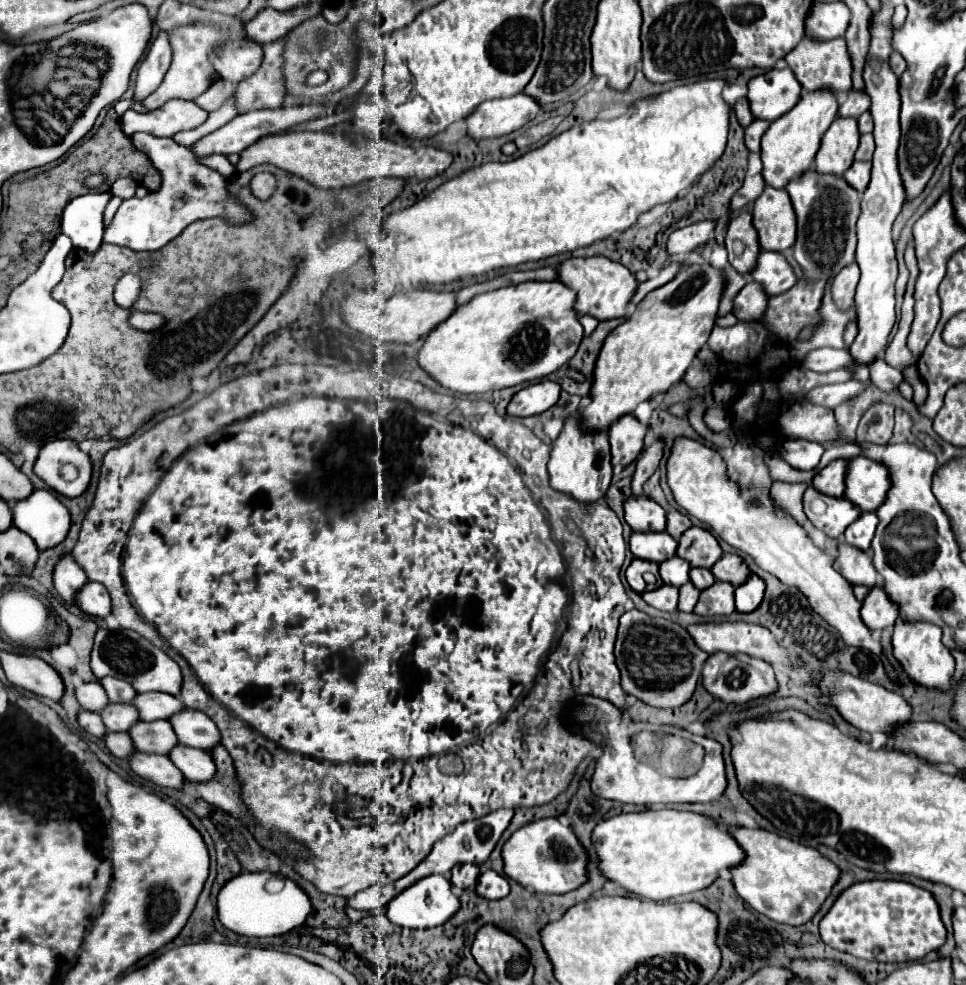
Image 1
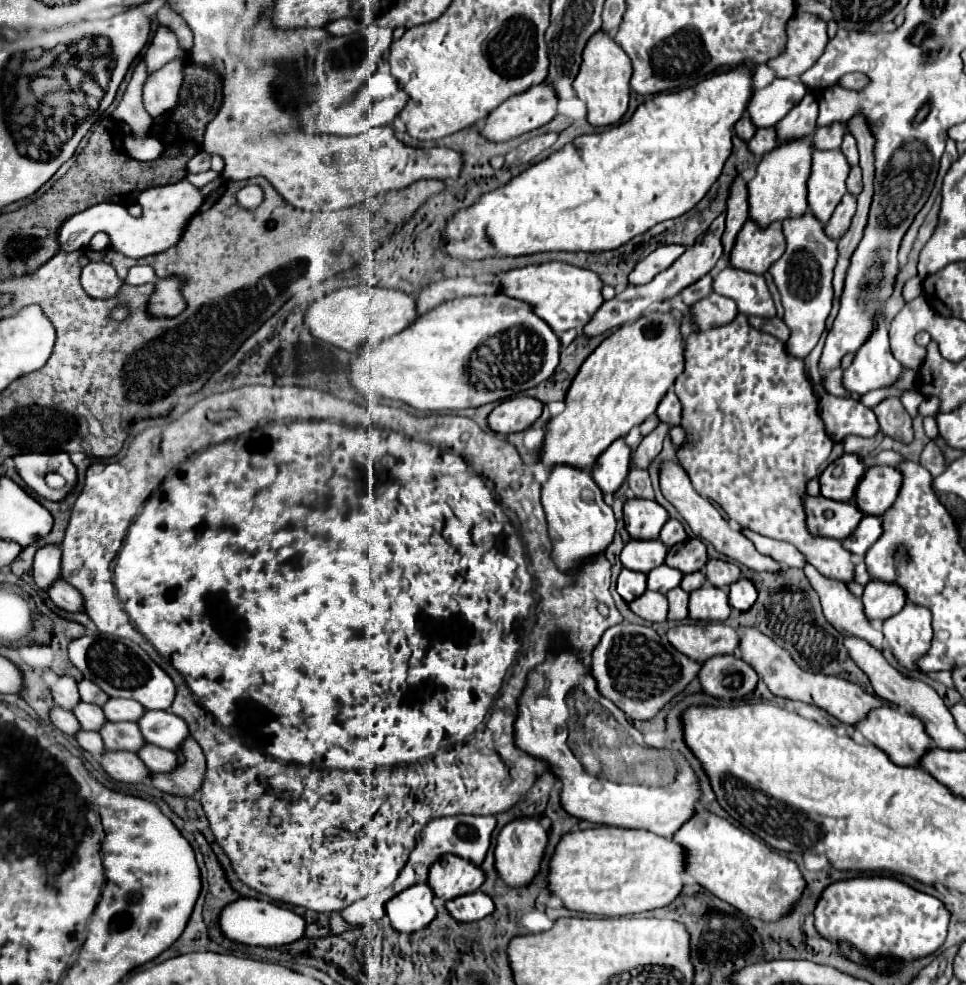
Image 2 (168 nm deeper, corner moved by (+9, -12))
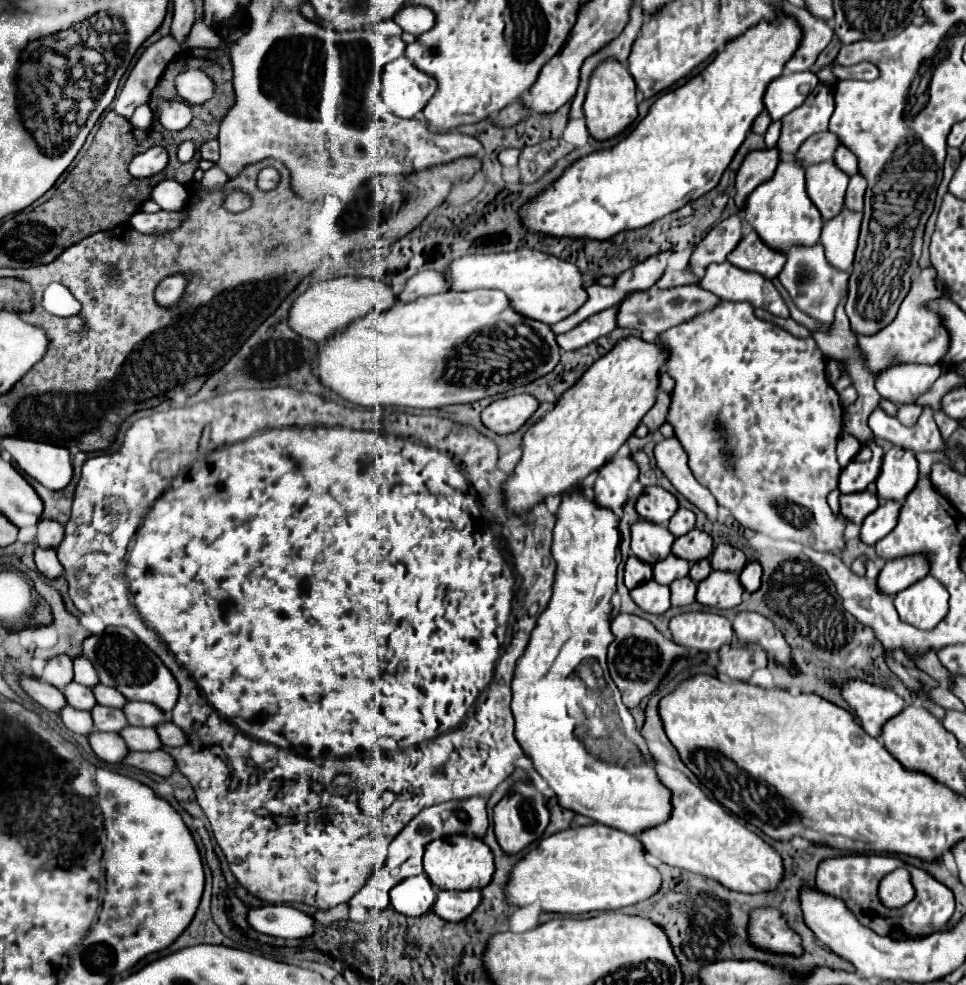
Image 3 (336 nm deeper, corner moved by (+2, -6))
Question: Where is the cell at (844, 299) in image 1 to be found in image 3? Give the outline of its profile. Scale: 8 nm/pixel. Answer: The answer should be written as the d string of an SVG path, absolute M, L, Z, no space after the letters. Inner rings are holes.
M834 160L822 164L810 164L806 168L806 190L814 206L820 210L822 218L834 218L842 206L850 176L842 172Z

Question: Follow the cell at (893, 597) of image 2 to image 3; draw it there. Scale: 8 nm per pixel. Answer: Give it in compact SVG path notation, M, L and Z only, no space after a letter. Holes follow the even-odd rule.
M906 556L898 560L888 560L878 576L878 592L896 596L902 588L916 584L928 574L928 560L924 556Z

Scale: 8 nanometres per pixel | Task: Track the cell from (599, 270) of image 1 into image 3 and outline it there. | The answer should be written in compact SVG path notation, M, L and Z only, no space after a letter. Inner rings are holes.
M516 250L488 256L462 256L450 264L444 272L452 284L452 290L502 290L508 294L512 308L526 318L534 318L546 324L556 324L564 316L572 316L586 302L586 288L582 272L576 264L560 260L556 256L538 250Z

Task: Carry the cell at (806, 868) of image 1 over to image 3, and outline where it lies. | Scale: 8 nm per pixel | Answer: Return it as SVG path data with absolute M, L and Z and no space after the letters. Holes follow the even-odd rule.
M656 762L656 772L672 790L672 818L638 836L648 854L656 856L664 864L718 880L722 886L736 892L762 894L778 888L784 876L784 864L782 856L768 842L748 826L743 826L742 819L708 796L680 770L672 770Z

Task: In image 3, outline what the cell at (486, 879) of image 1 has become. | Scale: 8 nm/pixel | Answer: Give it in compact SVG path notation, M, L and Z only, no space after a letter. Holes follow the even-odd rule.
M480 890L466 892L440 892L434 904L434 912L444 920L464 920L482 904Z

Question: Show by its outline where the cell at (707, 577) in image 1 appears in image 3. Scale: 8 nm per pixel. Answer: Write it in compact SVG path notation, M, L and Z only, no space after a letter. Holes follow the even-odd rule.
M704 558L704 560L698 560L698 562L694 562L694 564L692 564L692 568L690 568L690 574L688 574L688 576L690 576L694 582L700 582L700 580L704 580L710 572L712 572L710 560L708 560L708 558Z

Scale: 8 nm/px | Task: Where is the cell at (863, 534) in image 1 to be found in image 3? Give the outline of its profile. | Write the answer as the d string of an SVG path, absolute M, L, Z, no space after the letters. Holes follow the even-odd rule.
M880 502L880 506L862 522L860 540L868 546L874 546L880 538L894 530L900 512L900 502Z

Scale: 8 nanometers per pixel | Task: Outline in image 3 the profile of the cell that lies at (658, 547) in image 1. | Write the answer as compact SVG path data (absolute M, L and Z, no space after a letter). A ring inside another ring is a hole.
M638 520L632 524L632 552L646 560L648 564L656 564L664 560L672 552L674 536L668 532L666 526L658 526L646 520Z

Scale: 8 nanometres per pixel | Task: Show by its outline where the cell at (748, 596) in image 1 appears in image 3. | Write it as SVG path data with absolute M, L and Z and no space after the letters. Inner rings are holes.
M748 562L740 574L740 582L742 582L744 590L750 594L760 588L760 578L762 578L762 568L758 562Z

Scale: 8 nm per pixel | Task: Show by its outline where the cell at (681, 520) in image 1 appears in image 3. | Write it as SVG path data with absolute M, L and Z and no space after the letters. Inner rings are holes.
M678 508L674 518L668 522L668 528L678 538L678 536L682 536L682 534L686 534L686 532L690 532L694 528L694 520L696 520L696 516L694 516L692 510Z

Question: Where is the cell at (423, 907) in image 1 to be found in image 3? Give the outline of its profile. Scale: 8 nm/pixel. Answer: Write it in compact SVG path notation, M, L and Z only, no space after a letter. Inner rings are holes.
M426 874L412 876L402 880L402 884L396 884L390 890L390 904L396 912L404 916L424 916L434 906L434 886L430 884L430 878Z

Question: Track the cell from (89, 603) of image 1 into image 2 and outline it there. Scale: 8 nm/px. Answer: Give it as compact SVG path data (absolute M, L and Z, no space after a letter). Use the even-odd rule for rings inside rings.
M57 578L49 588L47 588L49 598L67 612L83 612L83 598L79 598L79 592L71 588L63 578Z

